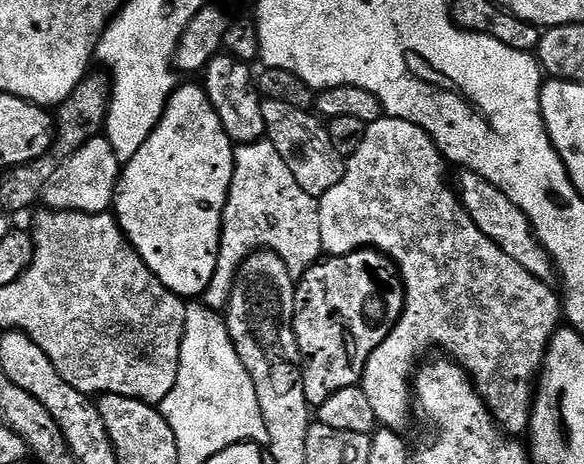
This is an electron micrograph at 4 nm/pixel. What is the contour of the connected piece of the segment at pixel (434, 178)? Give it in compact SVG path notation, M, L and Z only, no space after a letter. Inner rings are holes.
M383 117L367 126L360 149L356 149L352 158L345 160L342 180L318 199L320 241L323 252L327 256L333 257L335 255L351 255L353 251L365 251L367 249L381 251L398 268L398 273L402 276L402 288L406 290L406 308L402 310L402 319L392 329L392 333L388 333L386 340L372 353L372 357L368 357L360 386L364 394L367 395L369 403L372 404L372 413L376 413L379 424L391 431L405 432L405 427L410 423L410 411L412 415L412 380L416 374L416 368L423 358L421 355L429 347L443 347L447 351L443 352L447 356L453 357L464 368L467 375L474 380L475 389L486 402L486 408L493 413L494 420L499 427L511 437L522 437L530 430L536 384L546 362L546 350L550 344L550 338L558 330L560 320L563 318L564 303L559 292L557 290L554 292L547 280L532 277L532 273L528 273L528 269L516 265L516 261L512 261L512 257L508 257L508 253L504 253L504 249L500 249L500 245L488 241L488 237L484 237L484 233L480 233L480 229L476 229L472 217L468 217L468 213L463 209L462 200L457 190L452 186L451 180L450 183L446 180L446 170L448 170L446 160L442 158L440 149L432 141L432 137L428 137L428 133L424 133L424 129L406 121Z

